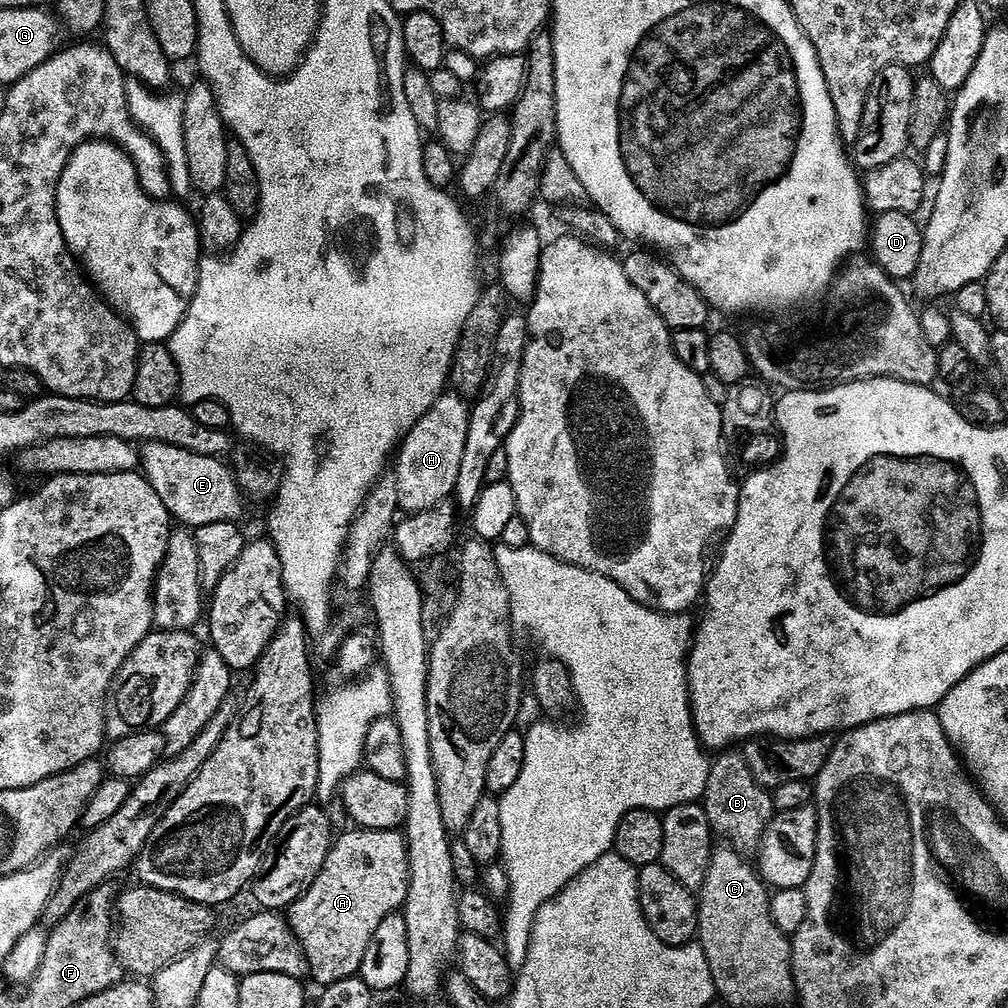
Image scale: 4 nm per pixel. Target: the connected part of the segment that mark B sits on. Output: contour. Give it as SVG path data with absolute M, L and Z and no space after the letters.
M721 751L717 755L720 757L713 762L708 772L708 781L702 784L702 803L713 829L725 828L732 836L756 838L773 818L772 798L769 789L763 788L754 778L743 751L730 751Z

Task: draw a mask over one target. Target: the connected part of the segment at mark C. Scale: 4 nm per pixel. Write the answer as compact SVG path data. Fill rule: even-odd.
M713 847L708 866L704 869L704 881L698 890L698 911L700 913L700 927L698 929L698 943L706 954L706 962L710 962L710 974L714 978L714 986L721 997L725 996L732 1004L752 1004L755 1000L768 1000L771 996L780 996L784 991L793 987L792 983L792 942L782 930L778 930L770 913L770 892L763 880L760 879L759 871L752 868L732 848Z

